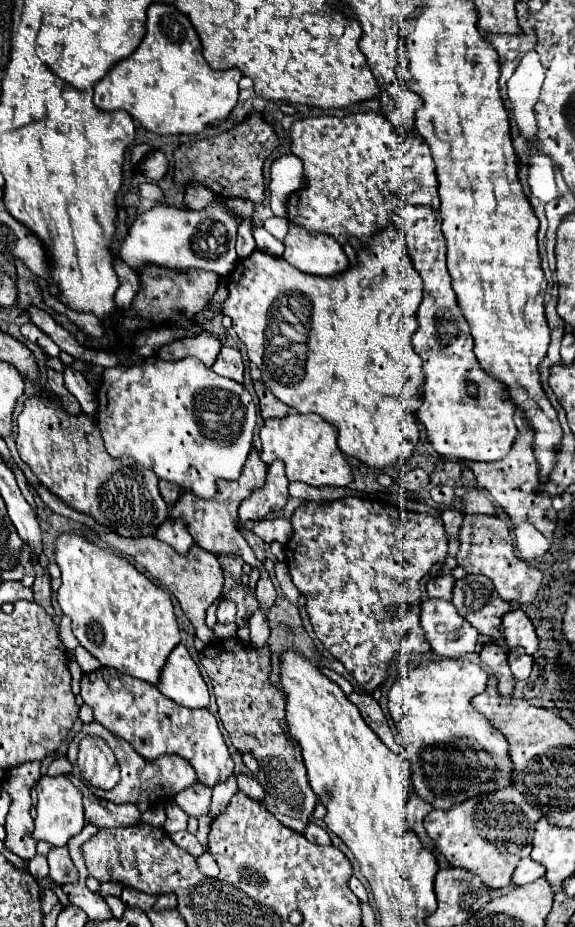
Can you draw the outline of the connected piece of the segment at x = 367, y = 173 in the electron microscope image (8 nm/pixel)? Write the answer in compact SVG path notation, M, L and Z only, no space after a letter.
M355 113L345 117L305 117L291 127L291 151L303 159L307 183L287 199L287 219L305 231L317 235L331 235L341 245L347 237L357 237L363 245L369 243L375 233L383 231L391 223L405 233L407 251L413 259L415 271L425 283L423 301L417 311L419 329L413 335L413 347L423 359L423 405L417 411L419 421L427 429L427 439L435 451L449 461L499 461L503 459L517 435L513 421L513 403L507 399L505 387L491 379L473 355L473 339L463 313L457 307L455 293L451 289L451 275L445 265L445 239L441 233L439 217L439 197L437 197L437 177L431 151L423 137L415 131L399 133L391 121L381 113Z

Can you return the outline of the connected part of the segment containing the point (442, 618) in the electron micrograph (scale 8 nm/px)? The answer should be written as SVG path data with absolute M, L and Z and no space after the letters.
M427 599L421 603L421 627L431 651L443 659L463 659L475 651L479 633L463 619L451 601Z

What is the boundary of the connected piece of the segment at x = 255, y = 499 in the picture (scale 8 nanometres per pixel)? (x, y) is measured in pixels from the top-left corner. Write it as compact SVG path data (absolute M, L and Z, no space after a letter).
M273 461L267 469L265 485L259 491L253 491L239 506L239 521L261 520L267 513L283 509L287 503L287 497L289 497L289 493L287 493L285 463Z

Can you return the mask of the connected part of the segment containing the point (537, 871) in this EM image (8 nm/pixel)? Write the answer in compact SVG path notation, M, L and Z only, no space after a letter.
M525 857L519 861L515 873L513 873L513 885L527 885L533 883L535 879L545 875L545 867L535 863L531 857Z

